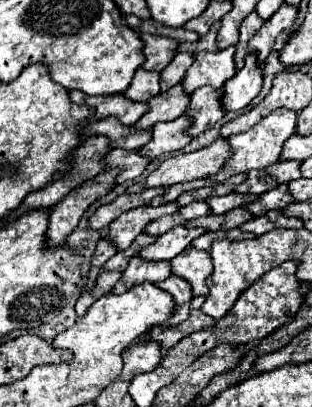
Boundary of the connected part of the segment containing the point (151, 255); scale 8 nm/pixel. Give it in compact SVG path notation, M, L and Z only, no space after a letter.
M179 225L165 235L159 235L159 239L153 245L147 245L141 249L139 257L147 261L169 261L177 257L185 247L189 247L193 237L189 235L189 229L185 225Z

